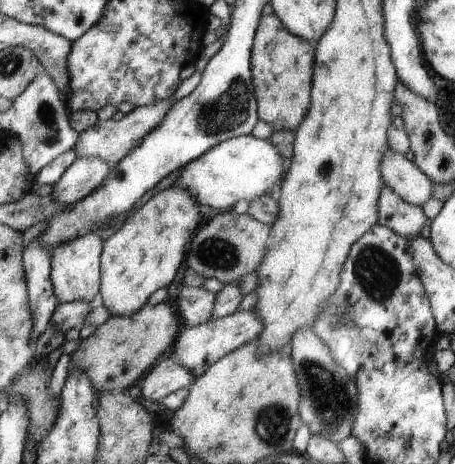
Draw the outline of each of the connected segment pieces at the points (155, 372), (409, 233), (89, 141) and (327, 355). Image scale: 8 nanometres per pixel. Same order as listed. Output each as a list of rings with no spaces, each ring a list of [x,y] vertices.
[[[170,354],[156,366],[140,382],[141,397],[159,402],[162,397],[169,395],[176,389],[188,387],[194,380],[192,373],[184,368]]]
[[[388,185],[382,190],[377,209],[379,223],[407,239],[420,235],[422,227],[429,219],[422,207],[406,202]]]
[[[166,99],[153,105],[136,107],[131,113],[124,115],[122,120],[98,119],[94,126],[79,133],[72,150],[79,157],[96,157],[113,166],[126,157],[133,149],[136,149],[140,142],[164,121],[172,106],[170,99]]]
[[[312,328],[297,330],[290,345],[301,388],[302,422],[308,424],[312,435],[322,435],[338,445],[353,434],[354,419],[358,412],[357,383],[340,368],[329,346]]]

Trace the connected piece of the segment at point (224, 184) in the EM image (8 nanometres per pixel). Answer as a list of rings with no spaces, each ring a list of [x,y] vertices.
[[[240,135],[222,141],[213,149],[202,154],[196,161],[183,166],[175,180],[177,187],[189,191],[208,210],[232,210],[239,200],[248,202],[268,194],[277,180],[284,180],[287,163],[270,140],[262,140],[252,135]]]

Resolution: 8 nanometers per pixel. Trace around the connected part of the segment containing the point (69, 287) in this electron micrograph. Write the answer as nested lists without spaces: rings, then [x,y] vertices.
[[[99,232],[88,233],[53,250],[52,283],[60,303],[90,303],[96,298],[101,286],[101,253],[104,252],[104,243],[99,236]]]

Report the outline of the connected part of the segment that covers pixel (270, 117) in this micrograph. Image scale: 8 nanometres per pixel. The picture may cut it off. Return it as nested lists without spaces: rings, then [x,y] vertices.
[[[274,13],[261,17],[252,48],[252,79],[258,118],[269,124],[274,132],[290,130],[295,134],[305,120],[312,104],[315,62],[315,45],[288,32]]]

